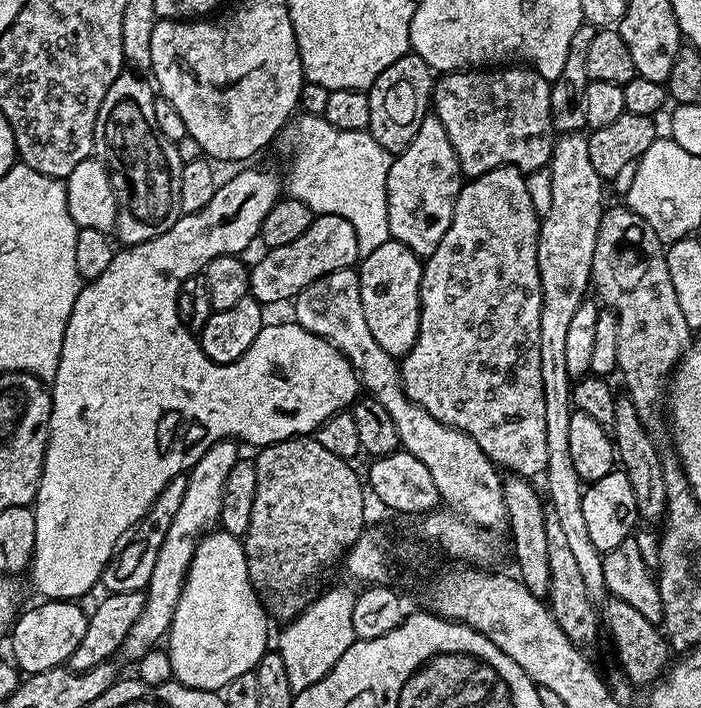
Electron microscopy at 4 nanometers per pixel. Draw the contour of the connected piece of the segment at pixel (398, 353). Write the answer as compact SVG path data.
M389 238L374 250L374 254L359 261L360 289L362 290L362 314L366 314L366 326L374 334L374 342L386 350L386 354L402 358L414 346L420 329L420 283L424 266L402 242Z

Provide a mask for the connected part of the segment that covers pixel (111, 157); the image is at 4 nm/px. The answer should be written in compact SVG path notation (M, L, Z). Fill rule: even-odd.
M124 70L118 78L114 78L114 82L110 82L110 90L106 90L106 98L102 98L102 106L94 122L92 143L95 159L101 160L108 169L108 177L116 195L114 236L117 241L120 239L119 243L124 246L150 242L150 238L158 238L158 234L166 234L166 230L170 230L170 226L174 226L174 222L178 222L182 215L180 191L185 164L178 158L173 137L168 137L160 129L160 120L156 117L158 96L153 85L149 81L148 85L140 76L143 75L132 70Z

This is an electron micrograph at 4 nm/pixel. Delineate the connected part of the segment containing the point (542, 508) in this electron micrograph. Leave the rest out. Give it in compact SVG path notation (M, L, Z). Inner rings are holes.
M515 474L509 475L504 481L502 498L506 498L506 514L508 522L506 532L512 535L512 552L516 555L518 579L534 594L534 598L547 601L550 586L550 561L546 547L546 511L545 501L536 493L531 479ZM520 571L520 572L519 572Z

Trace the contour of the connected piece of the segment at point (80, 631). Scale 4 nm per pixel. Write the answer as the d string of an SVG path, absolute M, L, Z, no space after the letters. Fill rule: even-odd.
M45 599L44 604L40 604L37 608L28 608L17 615L11 629L10 641L12 640L12 656L15 667L21 673L31 674L33 672L45 672L51 668L59 668L67 665L70 654L74 650L78 650L78 642L82 642L82 637L85 636L88 629L89 613L83 612L79 607L79 603L71 600L49 600Z

